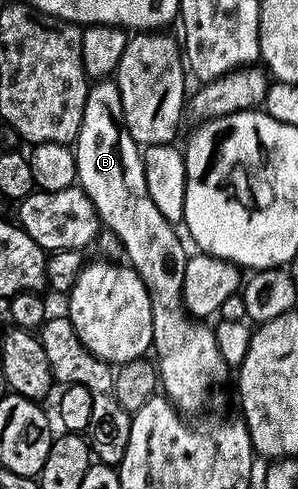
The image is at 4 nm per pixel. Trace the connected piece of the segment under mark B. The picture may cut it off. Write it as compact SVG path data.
M99 79L89 85L86 104L83 106L82 124L74 143L76 155L76 177L80 188L87 192L94 204L96 214L103 227L114 232L122 242L128 256L127 265L138 272L146 292L150 296L150 316L152 317L152 350L154 361L160 372L160 385L163 397L167 398L181 415L196 416L199 410L208 406L212 393L230 378L230 368L218 352L218 340L215 329L199 318L193 318L182 300L182 276L186 276L186 264L189 251L178 236L177 227L166 220L162 212L154 205L146 185L143 151L139 143L130 136L123 126L122 96L120 85L115 79Z

